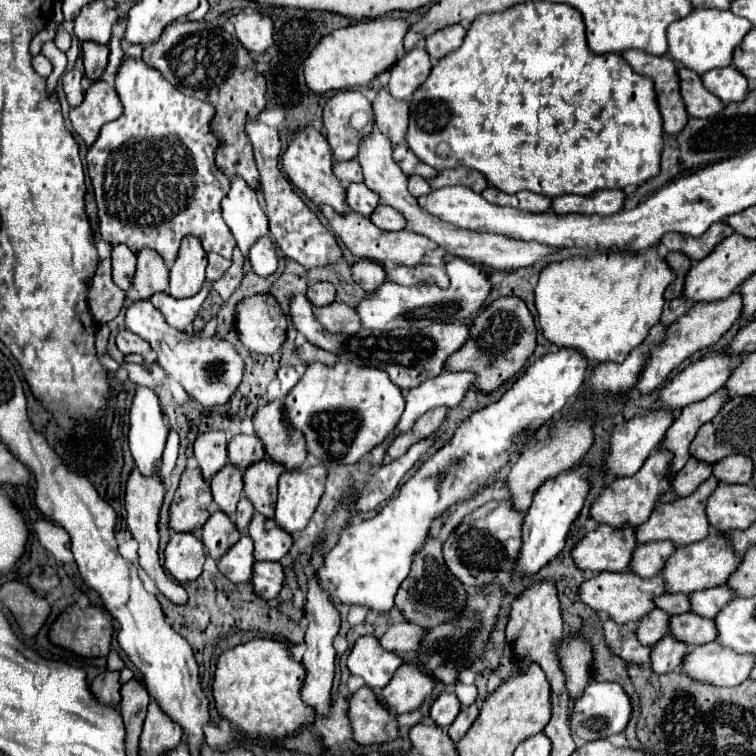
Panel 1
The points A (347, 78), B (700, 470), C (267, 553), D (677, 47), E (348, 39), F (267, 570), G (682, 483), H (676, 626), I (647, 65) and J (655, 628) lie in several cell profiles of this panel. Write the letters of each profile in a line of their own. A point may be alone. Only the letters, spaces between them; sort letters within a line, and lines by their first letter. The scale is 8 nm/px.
A E
B G
C
D
F
H
I
J

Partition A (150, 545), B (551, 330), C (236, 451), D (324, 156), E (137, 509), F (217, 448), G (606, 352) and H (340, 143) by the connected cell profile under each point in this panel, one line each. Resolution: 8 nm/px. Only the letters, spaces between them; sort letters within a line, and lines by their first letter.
A E
B G
C
D
F
H

